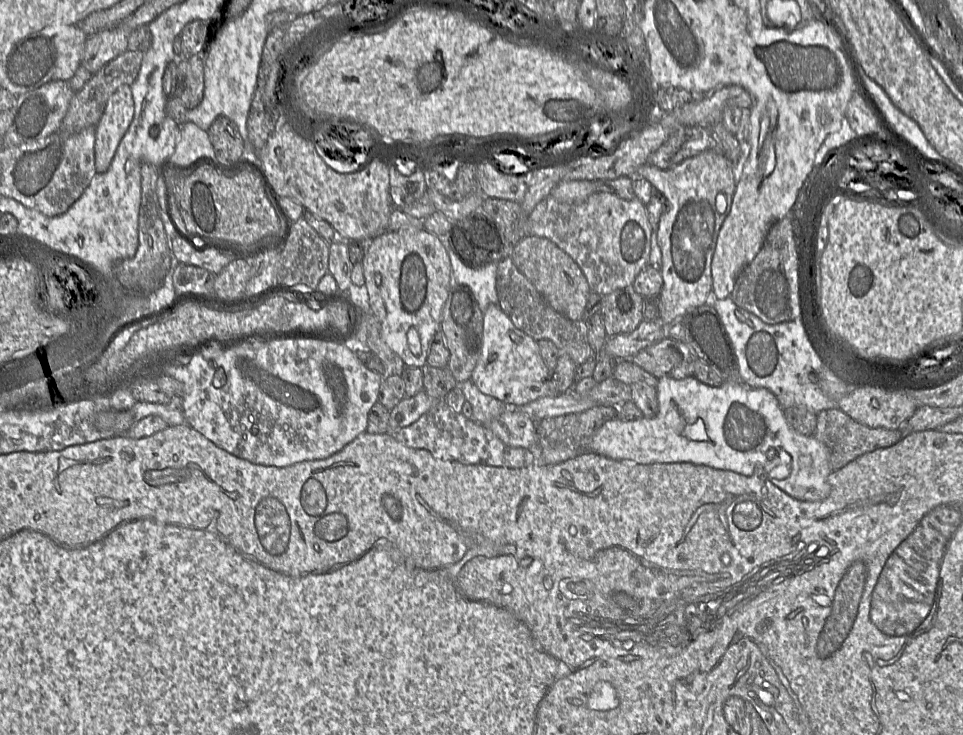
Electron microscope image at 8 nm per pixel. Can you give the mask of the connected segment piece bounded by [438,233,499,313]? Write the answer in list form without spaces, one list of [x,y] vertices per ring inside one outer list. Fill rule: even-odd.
[[[448,233],[438,237],[449,256],[454,284],[468,287],[483,313],[490,304],[498,304],[496,274],[499,262],[492,262],[480,268],[468,267],[451,249]]]

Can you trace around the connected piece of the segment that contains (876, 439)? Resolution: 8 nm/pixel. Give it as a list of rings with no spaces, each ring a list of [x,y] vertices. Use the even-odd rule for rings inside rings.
[[[836,408],[824,410],[817,414],[814,437],[829,448],[831,467],[835,471],[866,453],[898,443],[903,438],[903,427],[895,430],[870,428],[858,423],[839,408]]]

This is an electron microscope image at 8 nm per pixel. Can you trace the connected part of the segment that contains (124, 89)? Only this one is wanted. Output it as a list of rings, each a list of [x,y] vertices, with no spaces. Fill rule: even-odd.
[[[123,84],[110,96],[96,126],[95,167],[97,173],[105,173],[109,169],[120,141],[133,120],[134,112],[131,87]]]

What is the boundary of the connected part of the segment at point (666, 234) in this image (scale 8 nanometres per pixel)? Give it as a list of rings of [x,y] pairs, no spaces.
[[[709,149],[668,169],[645,163],[636,170],[635,176],[648,180],[655,192],[664,197],[664,210],[657,230],[663,278],[659,320],[669,324],[689,310],[704,304],[714,305],[717,300],[713,292],[711,263],[720,228],[732,206],[736,167],[720,150]]]

